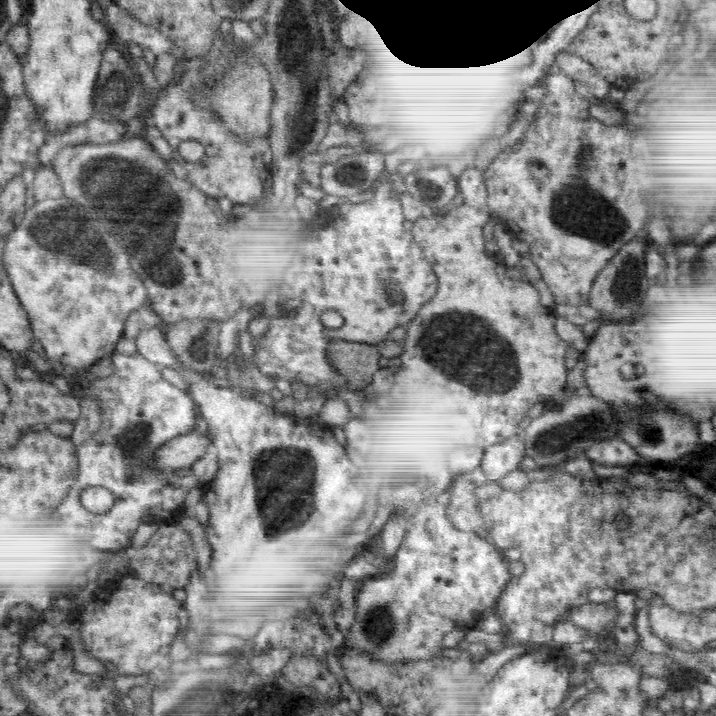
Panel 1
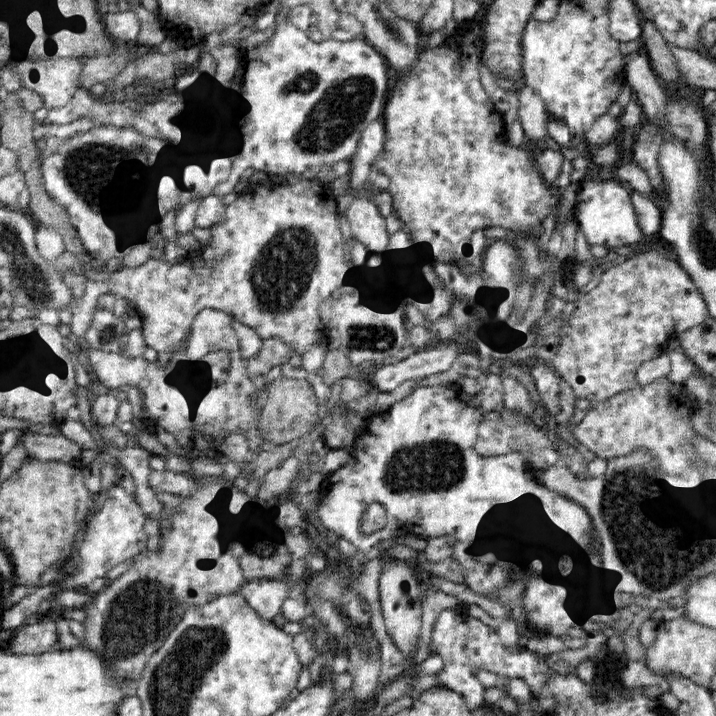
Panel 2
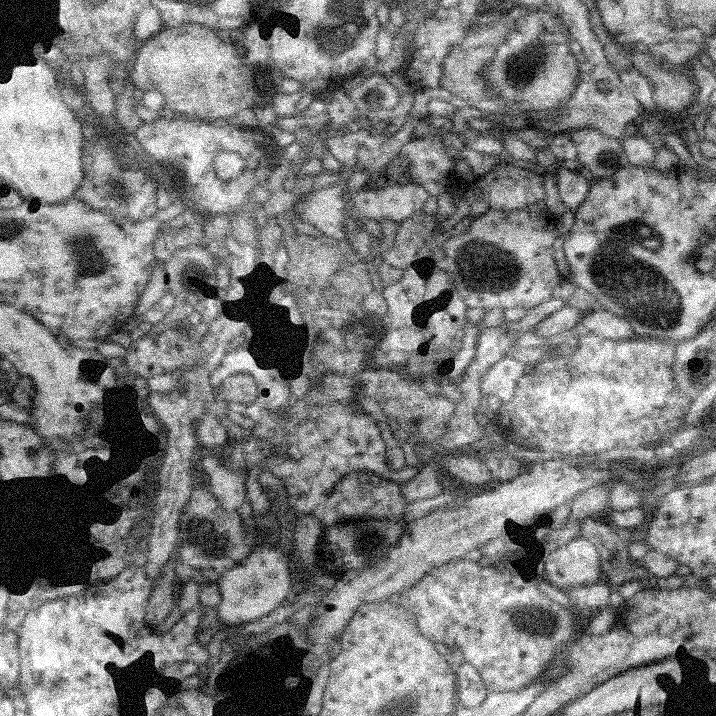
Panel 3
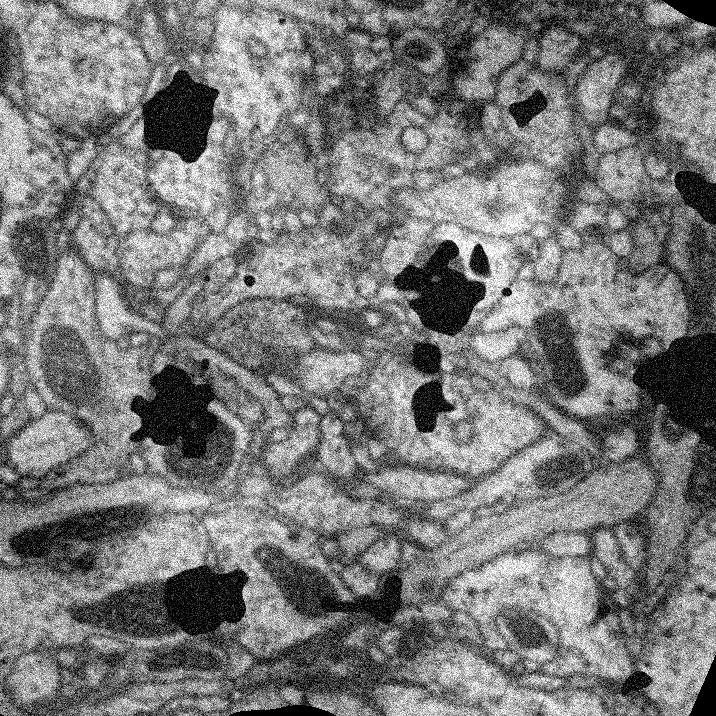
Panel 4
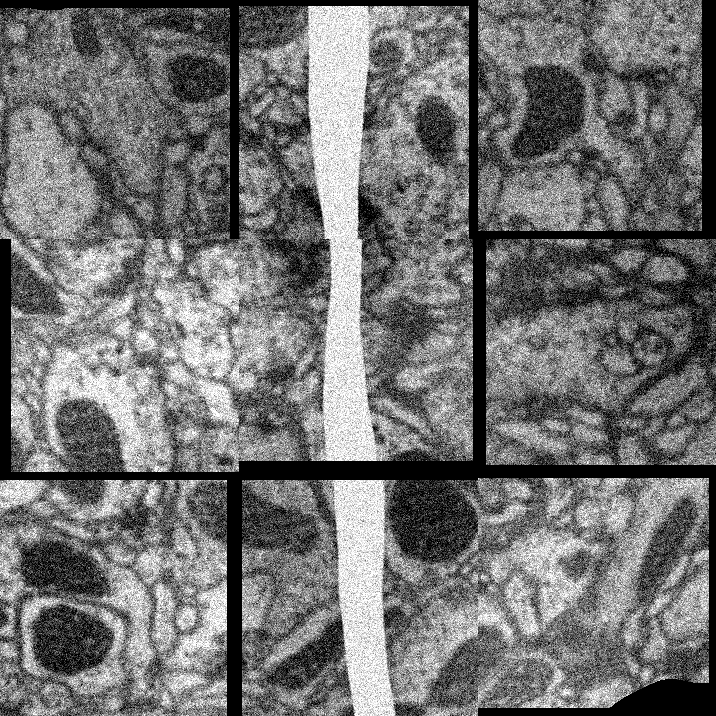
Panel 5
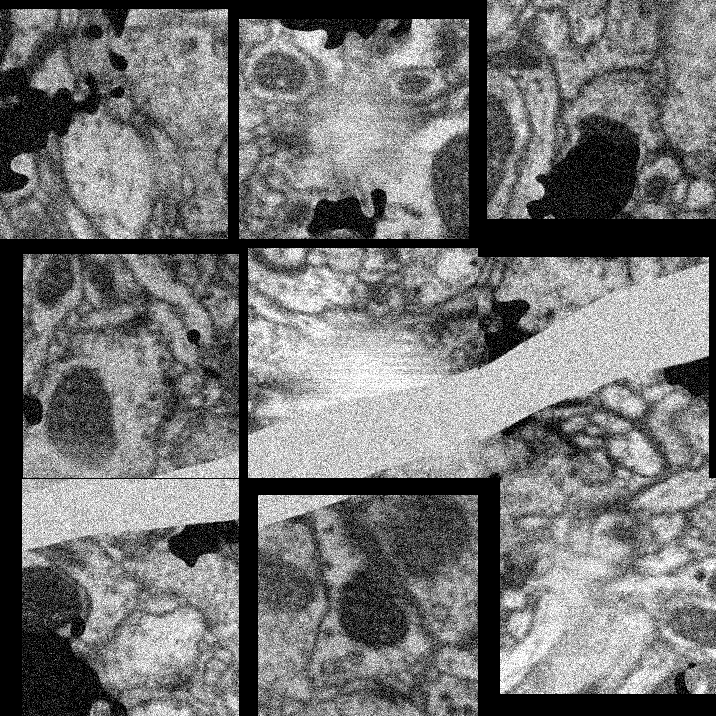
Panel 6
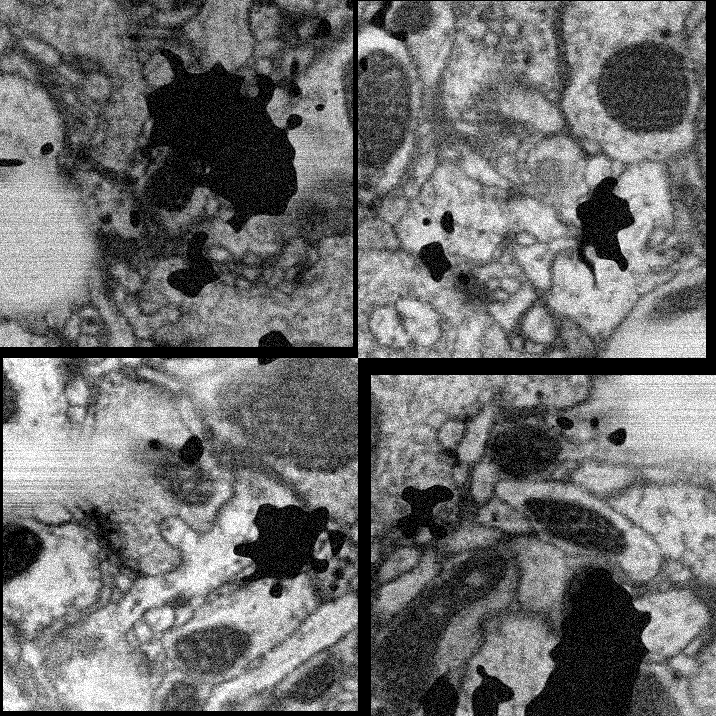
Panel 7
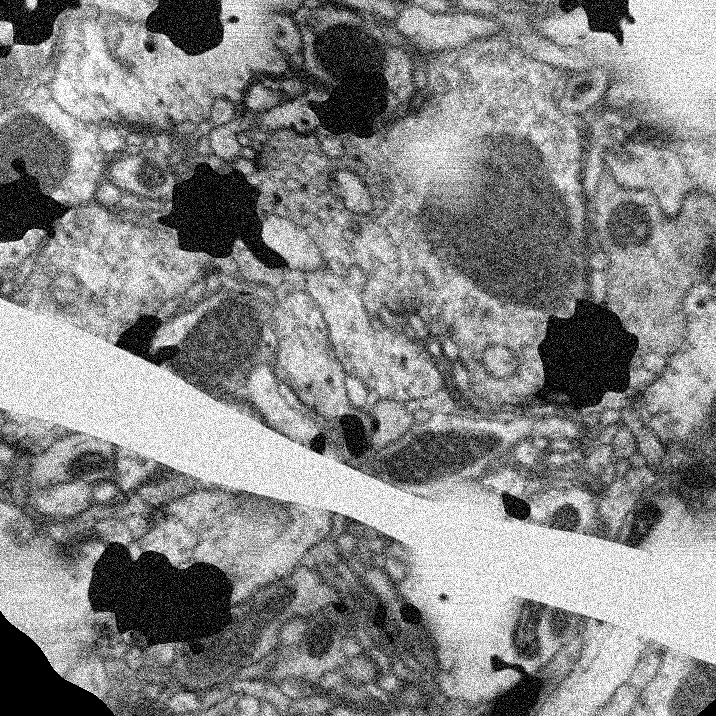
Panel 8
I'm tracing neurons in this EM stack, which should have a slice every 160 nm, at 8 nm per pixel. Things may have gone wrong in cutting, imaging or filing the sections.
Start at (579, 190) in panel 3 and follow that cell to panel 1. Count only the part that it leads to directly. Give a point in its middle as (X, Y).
(576, 190)

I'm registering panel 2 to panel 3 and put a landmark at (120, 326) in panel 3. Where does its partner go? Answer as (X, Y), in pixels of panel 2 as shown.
(283, 629)

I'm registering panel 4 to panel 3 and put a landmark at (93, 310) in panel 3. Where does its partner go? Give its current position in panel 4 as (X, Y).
(71, 116)

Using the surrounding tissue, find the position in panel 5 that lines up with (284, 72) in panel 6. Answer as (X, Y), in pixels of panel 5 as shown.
(200, 75)

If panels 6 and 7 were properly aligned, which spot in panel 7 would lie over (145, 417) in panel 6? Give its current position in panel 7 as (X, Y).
(48, 374)

